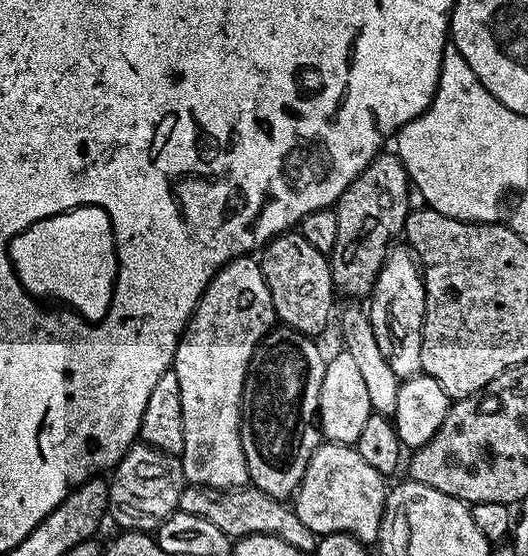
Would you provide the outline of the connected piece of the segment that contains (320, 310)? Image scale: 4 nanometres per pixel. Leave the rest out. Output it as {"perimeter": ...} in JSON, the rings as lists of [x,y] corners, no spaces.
{"perimeter":[[[291,229],[261,248],[260,266],[272,297],[277,322],[305,335],[318,337],[330,323],[336,298],[329,258],[314,249],[297,230]]]}

